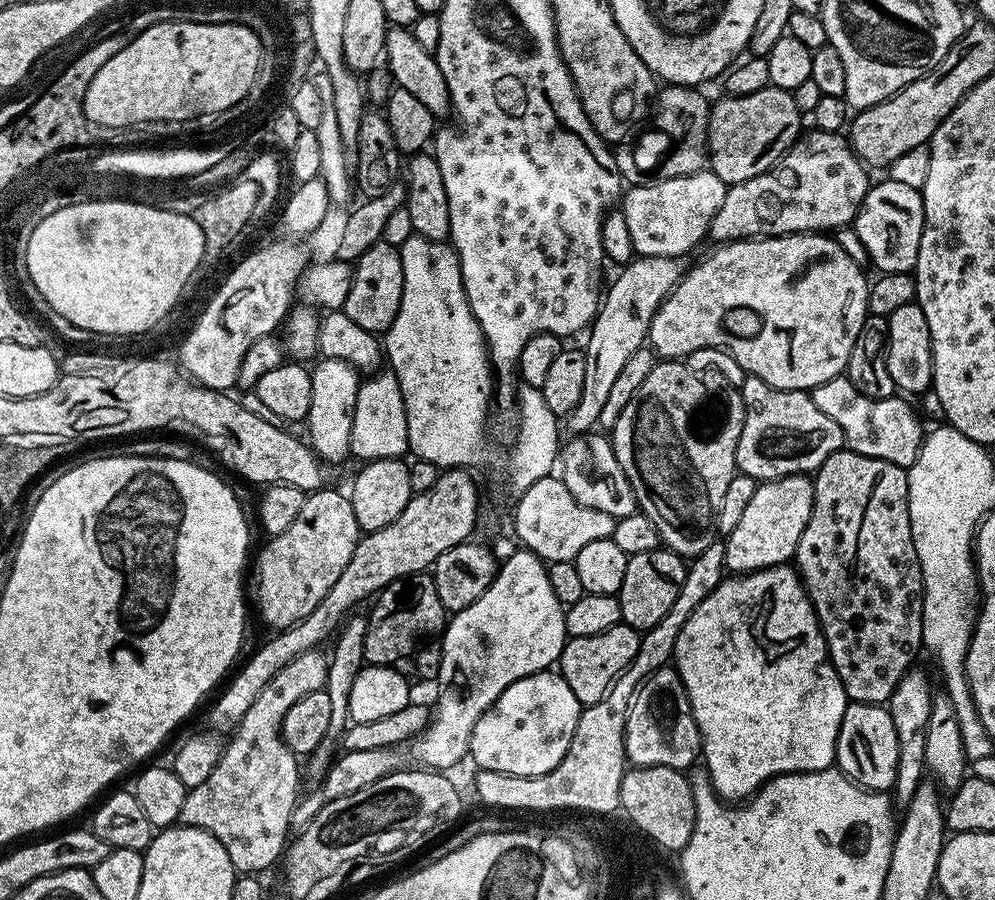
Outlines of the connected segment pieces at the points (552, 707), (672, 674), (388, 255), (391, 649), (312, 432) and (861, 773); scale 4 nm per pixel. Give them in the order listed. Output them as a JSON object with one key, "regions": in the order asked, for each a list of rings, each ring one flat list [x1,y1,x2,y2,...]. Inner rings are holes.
{"regions":[[[545,670,522,678,506,686,482,718,478,718,468,747,470,760,485,772,515,776,546,774,562,762,570,738,574,738,581,707,578,698,574,698,574,690,570,690,559,671]],[[665,666,654,670,644,679,636,696,632,699,632,705,626,718,626,754,629,765,645,768,646,766,670,766,688,770,693,767,692,763,697,763,701,755,700,731,694,722,694,714,690,706,690,698,686,694,686,686,682,686,682,678,677,674,675,667]],[[382,238,374,246,370,246,359,260,355,261,350,282,350,294,346,294,346,302,342,311,358,322,362,330,383,334,394,322,398,314,398,306,402,302,402,258,400,249,395,244,388,244]],[[427,571,412,572,386,586,375,597,372,613,367,613,366,650,368,664,395,665,403,656,411,657,417,651,423,636,439,637,444,631,446,613,434,590,434,582],[417,643,417,644,416,644]],[[341,360,315,361,316,368,311,369,310,410,306,427,308,427,307,443,313,452,324,461,325,465,333,466,339,460,349,459,352,451,352,427,354,426,354,410,358,402,358,390,362,383,361,373]],[[850,702,846,714,842,714,842,726,838,730,835,767,845,772,855,784,870,788,873,792,887,793,892,787,898,766,898,734,894,734,894,718,882,704,857,704]]]}

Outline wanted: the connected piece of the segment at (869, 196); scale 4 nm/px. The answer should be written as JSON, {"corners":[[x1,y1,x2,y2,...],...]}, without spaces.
{"corners":[[884,178,881,184,873,183,869,187,854,221,854,236,858,244,860,239,861,246,868,251,877,273,911,273,916,266,918,242,922,242,923,225,924,198,921,189]]}

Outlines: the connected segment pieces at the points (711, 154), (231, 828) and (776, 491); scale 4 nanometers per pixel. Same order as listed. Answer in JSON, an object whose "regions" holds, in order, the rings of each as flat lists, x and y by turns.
{"regions":[[[771,86,764,89,757,90,752,94,742,94,741,96,725,95,725,100,720,100,711,105,708,113,708,164,710,165,710,171,714,173,718,178,722,178,722,182,729,186,733,184,741,184,746,182,750,178,754,178,758,174,762,174,766,170,770,170,778,161,784,157,784,153,788,151,789,146,796,141,801,135,802,127,800,128,800,119,802,119,802,113,800,107,796,104,796,97,789,89,786,88,773,88]],[[320,650,303,652,298,654,292,662,286,662,286,666,282,666,282,670,278,670,278,674,274,674,274,678,270,678,270,682,266,682,266,688,258,694,258,698,254,698,254,702,250,706,250,710,246,710,246,714,241,718,238,727,235,729,233,738,229,744,223,745,220,753,220,761,214,766,214,770,205,778,198,786,188,789,186,794,186,802,182,802,182,814,179,823,185,828,201,828,210,834,214,834,214,838,218,838,218,842,222,842,222,846,226,846,226,854,230,854,230,862,235,866,237,873,240,874,264,874,264,871,271,866,275,860,281,859,282,853,285,851,286,843,289,841,290,829,292,828,292,812,296,809,296,801,301,795,300,789,300,772,302,776,302,768,298,763,298,757,295,752,291,752,284,744,284,737,280,735,280,727,284,721,286,710,290,710,290,706,294,706,294,702,298,702,298,698,306,698,306,694,318,692,323,689,326,678,328,677,328,656]],[[801,474,757,483,754,498,750,498,742,518,738,518,738,526,723,541,724,567,729,573,757,572,789,563,795,557,798,538,802,538,802,530,810,522,810,510,814,510,812,481,811,475]]]}

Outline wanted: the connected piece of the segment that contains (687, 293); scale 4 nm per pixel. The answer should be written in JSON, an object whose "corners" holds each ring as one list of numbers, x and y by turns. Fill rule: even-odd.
{"corners":[[792,232,789,236,761,236,751,240,729,240,716,246,709,256,704,256,693,268,689,267,676,284,676,289,660,304,660,309,654,314,648,330,647,343,660,358,686,358,694,350,703,348,720,348,729,352,742,366,749,376,757,376,772,388,781,388,791,392,802,392,822,386,822,382,830,382,830,378,841,375,850,362,850,354,854,350,854,342,860,336,864,320,870,314,868,311,869,281,864,280,864,272,856,265,855,255,842,250,835,238,828,234,814,232]]}

